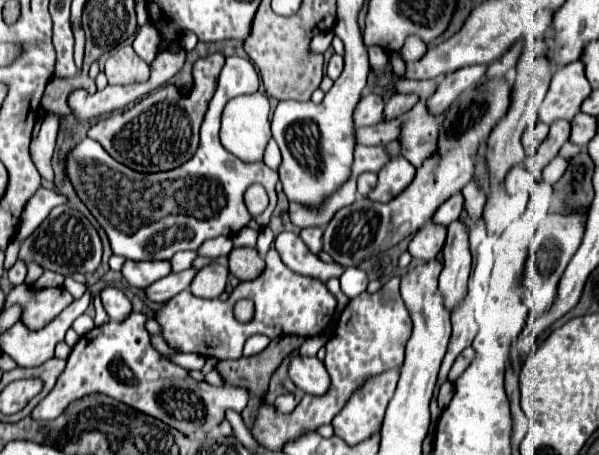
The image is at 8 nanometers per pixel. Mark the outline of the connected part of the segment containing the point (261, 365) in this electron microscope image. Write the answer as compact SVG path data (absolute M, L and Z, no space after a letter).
M284 335L272 339L262 353L254 357L240 357L236 361L220 361L216 369L222 373L228 385L246 387L256 397L264 397L272 373L290 353L298 351L304 341L306 339L296 335Z

